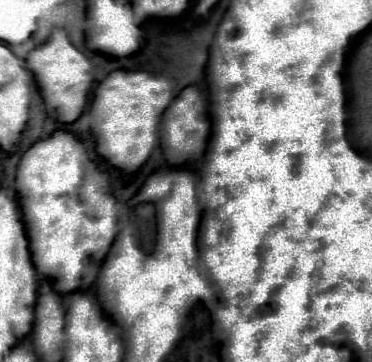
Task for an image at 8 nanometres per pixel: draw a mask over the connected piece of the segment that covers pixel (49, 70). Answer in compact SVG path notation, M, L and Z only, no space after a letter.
M54 31L44 45L28 53L26 67L36 77L40 95L44 99L44 105L50 117L54 117L58 123L74 123L82 115L82 109L88 99L88 91L92 89L92 83L94 83L92 63L68 41L64 31Z

